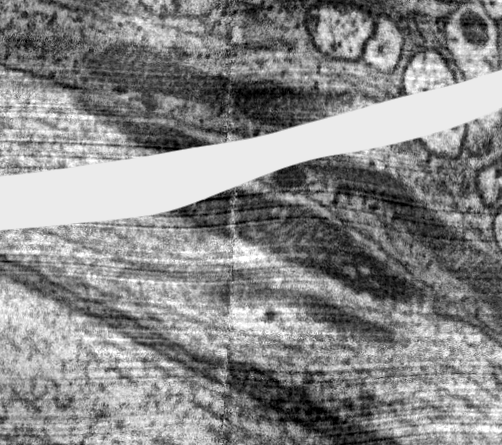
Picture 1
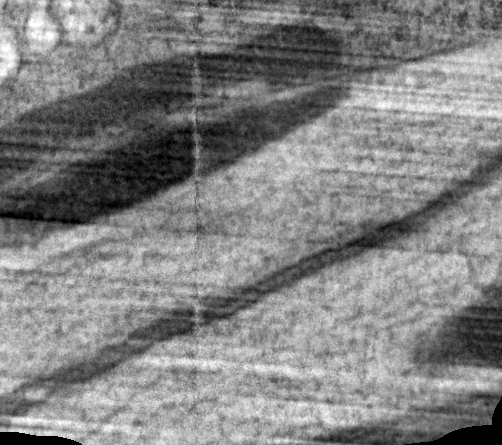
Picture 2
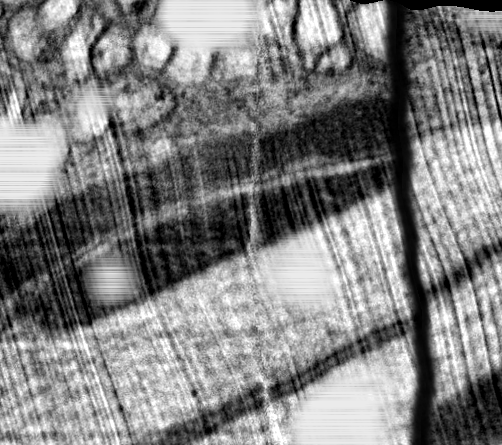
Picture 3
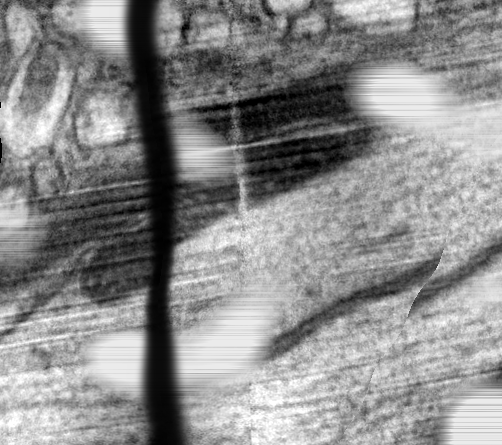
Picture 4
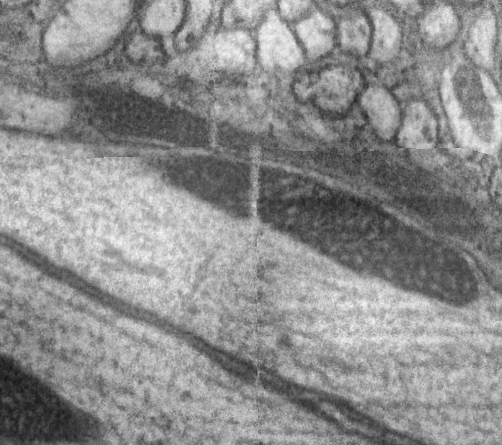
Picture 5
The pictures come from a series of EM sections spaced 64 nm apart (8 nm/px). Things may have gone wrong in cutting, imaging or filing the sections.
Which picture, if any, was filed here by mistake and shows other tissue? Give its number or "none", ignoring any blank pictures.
none

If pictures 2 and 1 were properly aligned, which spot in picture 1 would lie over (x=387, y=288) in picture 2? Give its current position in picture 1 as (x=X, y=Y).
(x=36, y=338)

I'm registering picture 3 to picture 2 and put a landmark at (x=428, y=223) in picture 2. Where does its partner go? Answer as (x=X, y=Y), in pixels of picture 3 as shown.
(x=458, y=294)

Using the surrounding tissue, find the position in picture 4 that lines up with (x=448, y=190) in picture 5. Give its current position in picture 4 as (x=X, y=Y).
(x=111, y=187)

